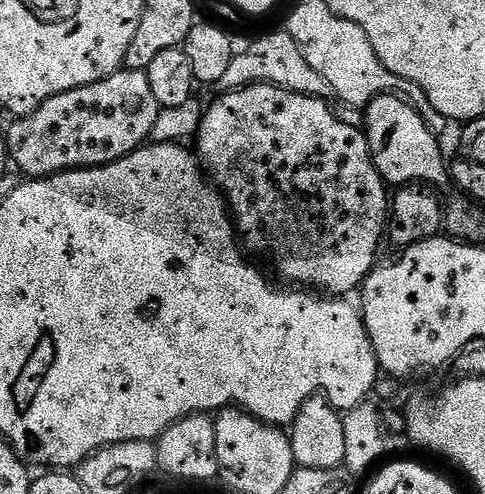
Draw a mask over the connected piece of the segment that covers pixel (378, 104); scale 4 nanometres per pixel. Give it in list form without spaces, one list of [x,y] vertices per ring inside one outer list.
[[[397,94],[377,96],[364,109],[364,131],[376,170],[390,186],[425,184],[439,186],[447,183],[448,160],[442,157],[439,137],[424,122],[407,100]]]

